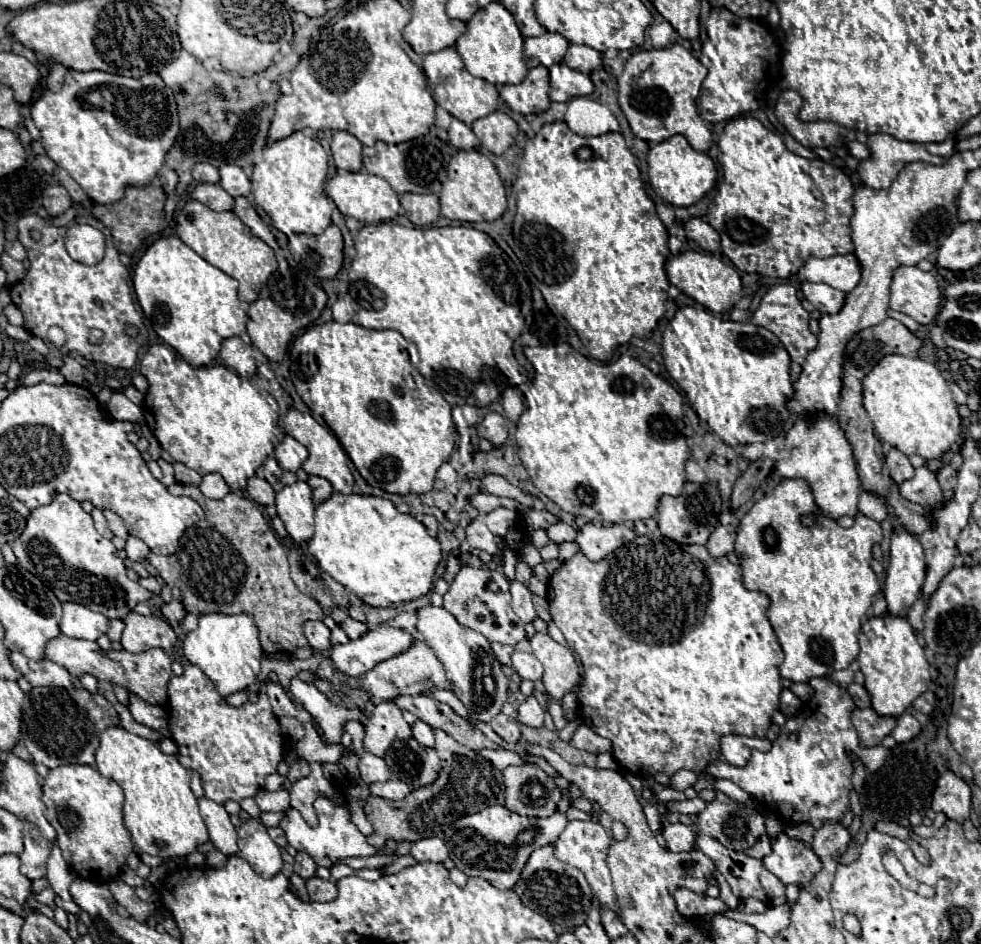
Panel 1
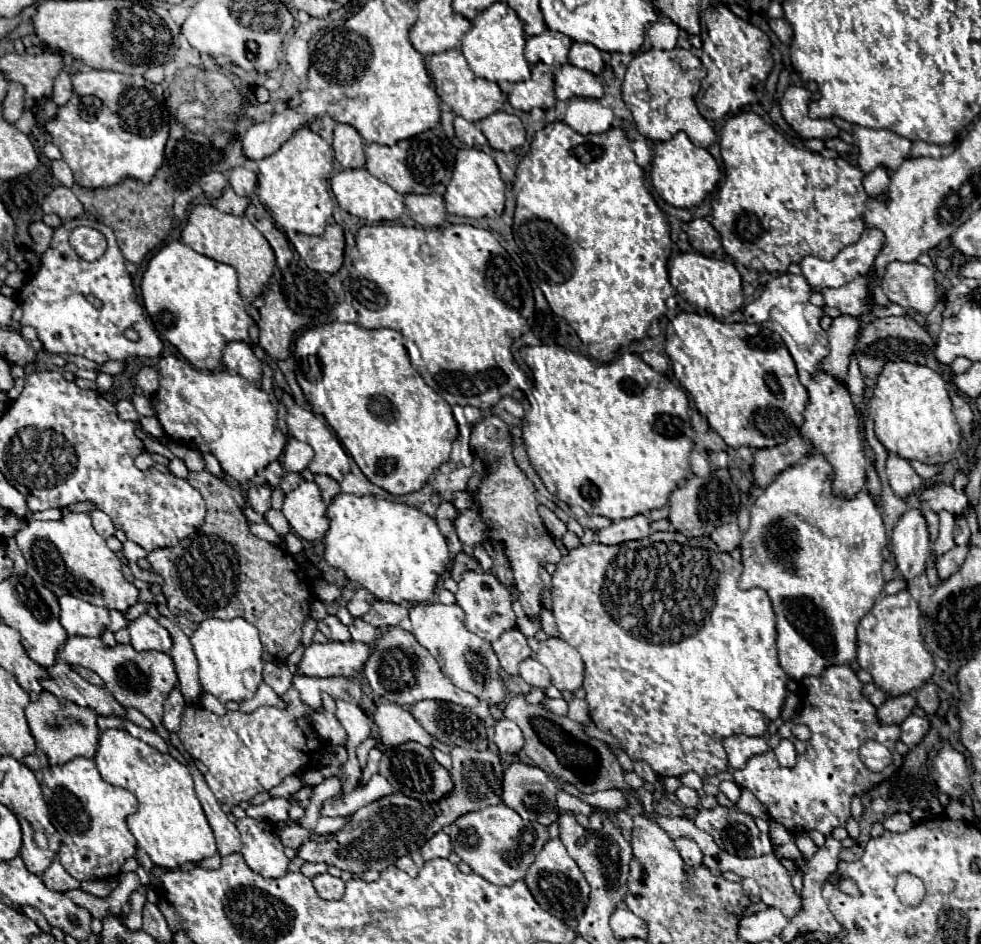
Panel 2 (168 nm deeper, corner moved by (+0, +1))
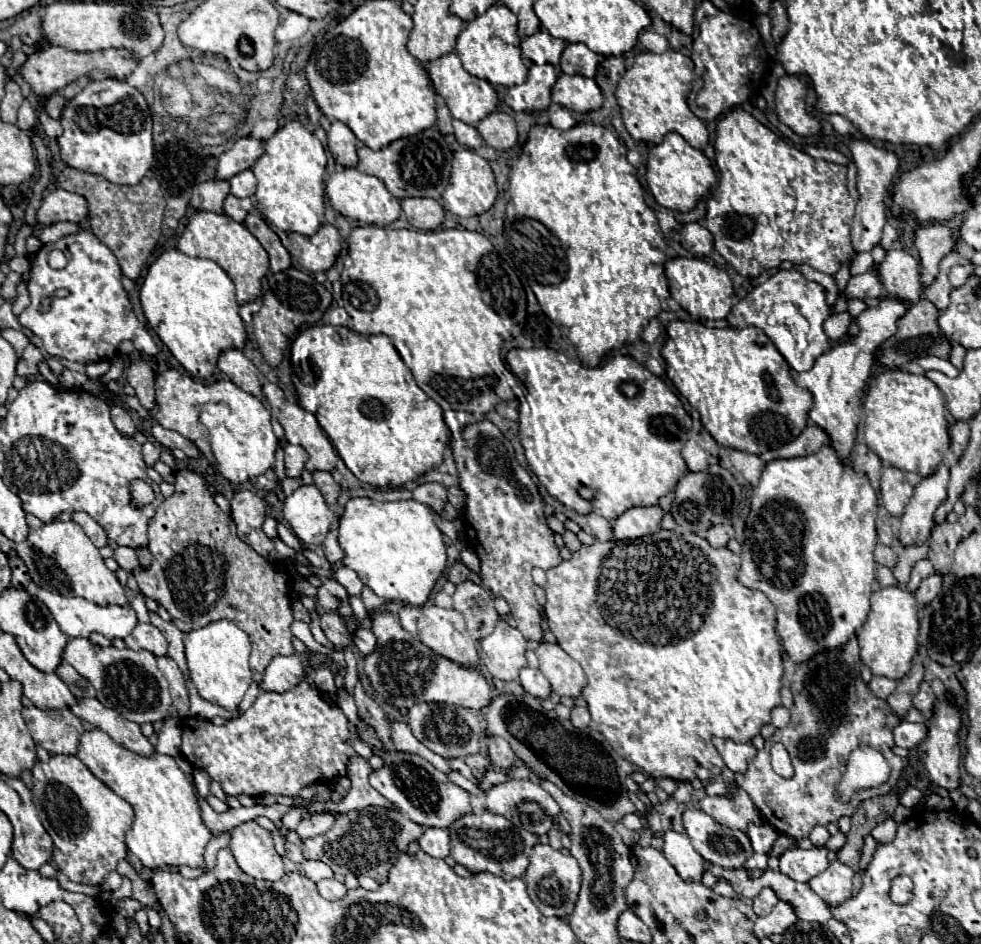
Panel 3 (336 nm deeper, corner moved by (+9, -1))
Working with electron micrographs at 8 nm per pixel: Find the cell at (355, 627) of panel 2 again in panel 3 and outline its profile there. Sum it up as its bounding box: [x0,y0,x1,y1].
[352,628,376,654]

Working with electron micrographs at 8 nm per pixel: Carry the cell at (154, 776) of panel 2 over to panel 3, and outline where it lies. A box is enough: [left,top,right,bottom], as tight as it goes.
[76,730,212,868]

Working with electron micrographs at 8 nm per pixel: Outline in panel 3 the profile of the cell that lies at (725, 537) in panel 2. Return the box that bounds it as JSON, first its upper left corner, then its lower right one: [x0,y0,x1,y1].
[706,524,734,548]

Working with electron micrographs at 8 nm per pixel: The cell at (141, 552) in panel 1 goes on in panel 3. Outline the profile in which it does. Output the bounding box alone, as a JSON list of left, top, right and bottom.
[114,546,138,572]

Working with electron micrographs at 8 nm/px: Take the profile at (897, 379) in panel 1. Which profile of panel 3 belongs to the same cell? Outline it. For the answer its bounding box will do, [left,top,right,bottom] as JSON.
[864,370,950,476]

